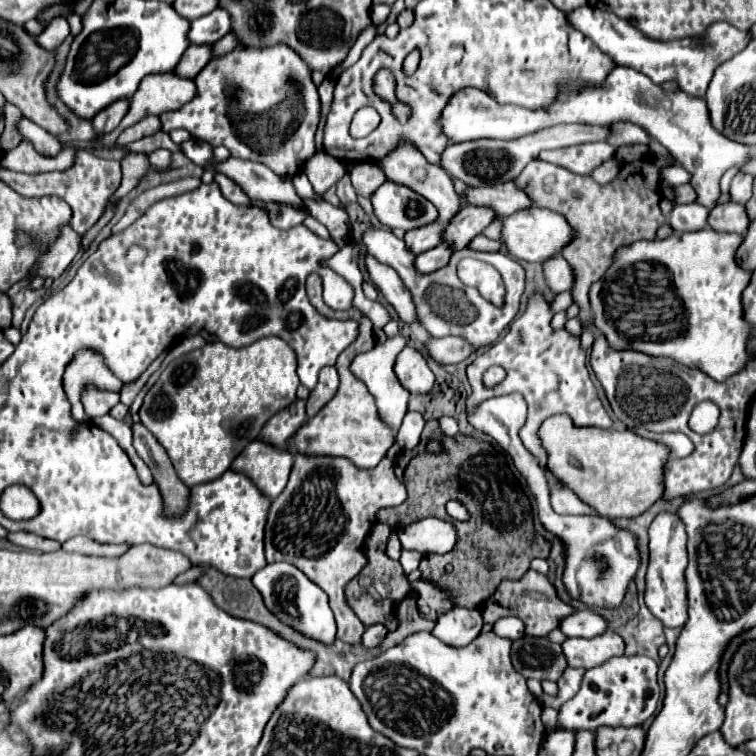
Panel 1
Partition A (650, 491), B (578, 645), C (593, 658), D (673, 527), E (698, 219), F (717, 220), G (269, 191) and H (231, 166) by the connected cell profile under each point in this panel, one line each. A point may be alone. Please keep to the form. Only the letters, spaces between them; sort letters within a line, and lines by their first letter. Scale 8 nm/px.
A
B C
D
E
F
G H

